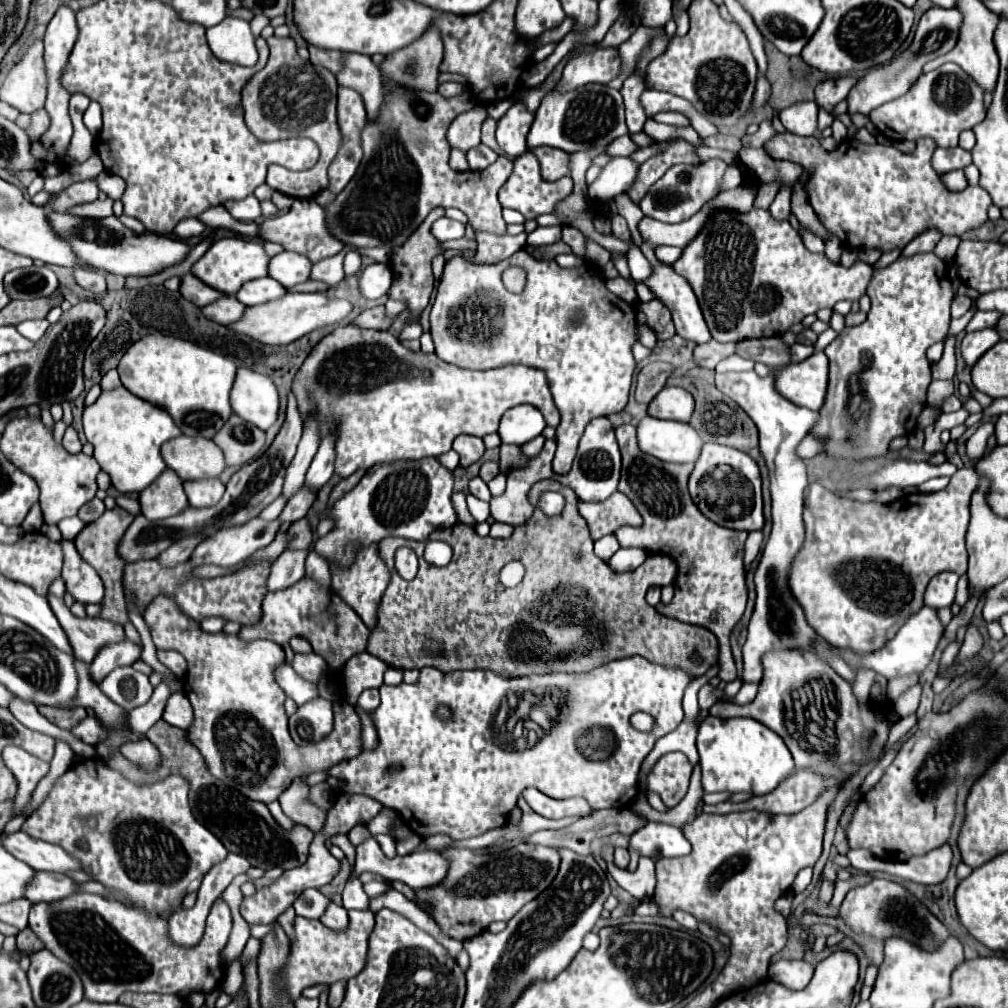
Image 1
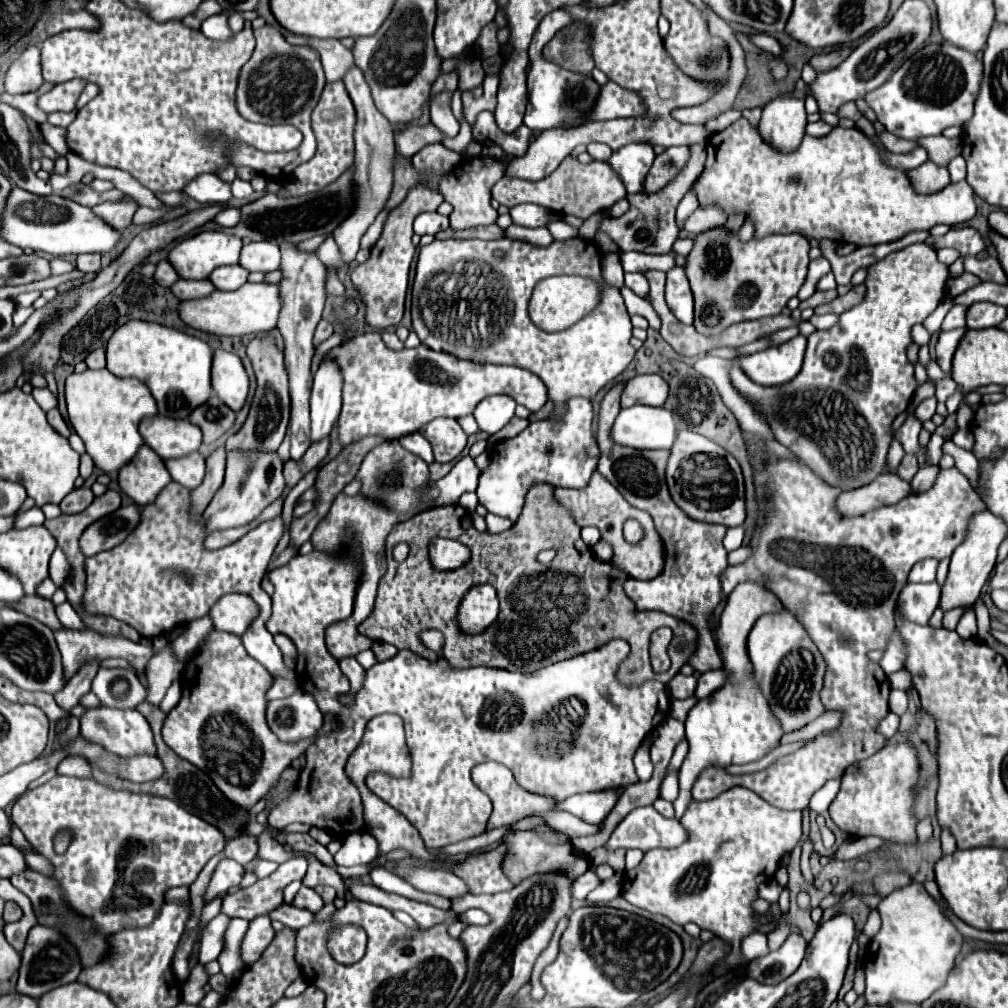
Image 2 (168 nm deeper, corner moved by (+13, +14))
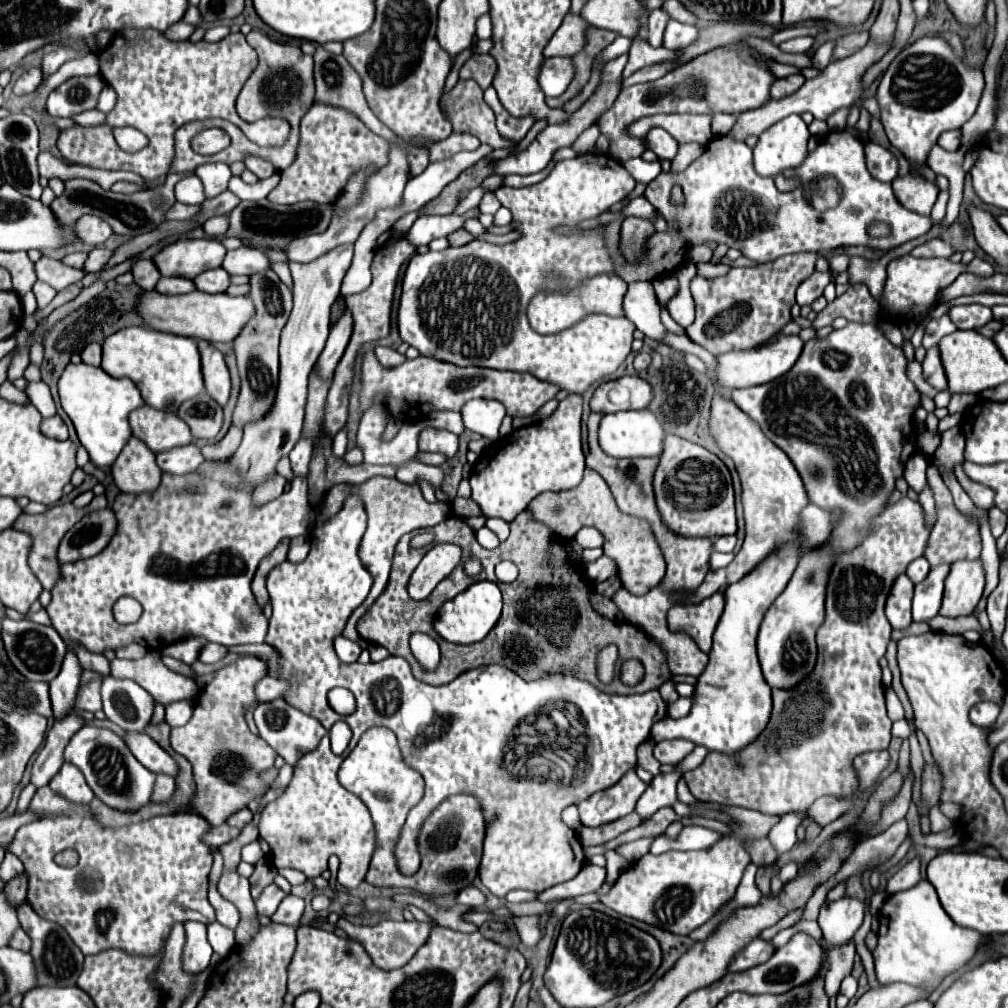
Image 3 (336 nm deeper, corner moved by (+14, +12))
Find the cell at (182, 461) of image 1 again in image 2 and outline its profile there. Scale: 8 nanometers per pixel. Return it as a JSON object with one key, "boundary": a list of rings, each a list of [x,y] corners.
{"boundary":[[[150,416],[138,426],[144,442],[162,458],[180,458],[196,452],[202,444],[202,432],[188,420],[174,420],[168,416]]]}

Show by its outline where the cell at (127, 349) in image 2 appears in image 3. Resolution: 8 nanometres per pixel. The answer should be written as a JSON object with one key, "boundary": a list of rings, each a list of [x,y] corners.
{"boundary":[[[131,326],[111,334],[103,342],[103,362],[101,368],[109,376],[131,378],[143,394],[145,404],[177,414],[185,400],[191,400],[205,392],[201,374],[201,354],[197,340],[185,336],[173,336],[167,332],[157,332],[147,326]]]}

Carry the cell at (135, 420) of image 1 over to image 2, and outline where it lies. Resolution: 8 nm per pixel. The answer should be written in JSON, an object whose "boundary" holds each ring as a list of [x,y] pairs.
{"boundary":[[[106,368],[70,374],[66,378],[66,404],[70,422],[86,444],[86,452],[106,474],[118,472],[134,458],[138,448],[144,444],[142,436],[138,434],[138,424],[144,416],[156,414],[156,400],[146,384],[136,378],[118,378]]]}

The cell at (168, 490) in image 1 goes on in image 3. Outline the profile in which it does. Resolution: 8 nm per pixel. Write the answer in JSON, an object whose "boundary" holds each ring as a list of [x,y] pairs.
{"boundary":[[[131,438],[117,462],[111,466],[113,480],[121,492],[141,494],[155,492],[161,484],[161,468],[155,462],[155,454],[137,438]]]}

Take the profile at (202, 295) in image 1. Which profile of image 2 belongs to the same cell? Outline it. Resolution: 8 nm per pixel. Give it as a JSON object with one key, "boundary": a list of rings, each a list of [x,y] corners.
{"boundary":[[[160,260],[158,264],[156,264],[156,272],[154,272],[154,280],[158,280],[158,284],[162,284],[162,286],[172,286],[176,280],[178,280],[178,274],[174,272],[174,268],[172,268],[172,264],[168,262],[168,260]]]}

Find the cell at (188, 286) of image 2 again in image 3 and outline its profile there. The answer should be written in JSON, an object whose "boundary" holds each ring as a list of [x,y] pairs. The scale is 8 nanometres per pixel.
{"boundary":[[[161,278],[155,290],[159,290],[159,294],[189,294],[197,288],[189,278]]]}

